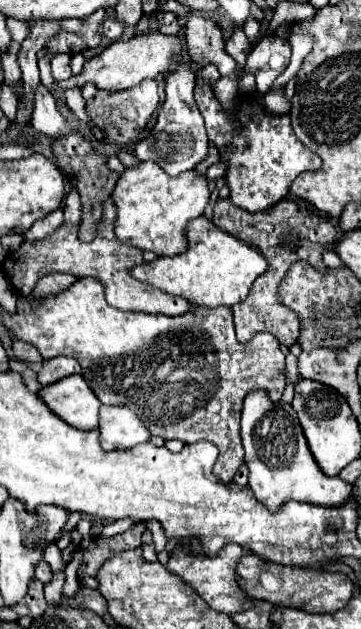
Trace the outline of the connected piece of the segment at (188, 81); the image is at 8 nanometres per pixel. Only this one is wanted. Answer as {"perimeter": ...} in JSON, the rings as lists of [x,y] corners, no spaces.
{"perimeter":[[[185,60],[165,78],[165,94],[167,96],[165,96],[163,108],[159,110],[157,124],[151,130],[153,138],[139,140],[139,144],[135,148],[135,156],[139,160],[157,162],[171,176],[179,176],[181,172],[193,170],[199,162],[203,162],[207,158],[209,140],[205,134],[203,118],[193,100],[193,88],[195,88],[195,76],[191,74],[189,64]]]}

